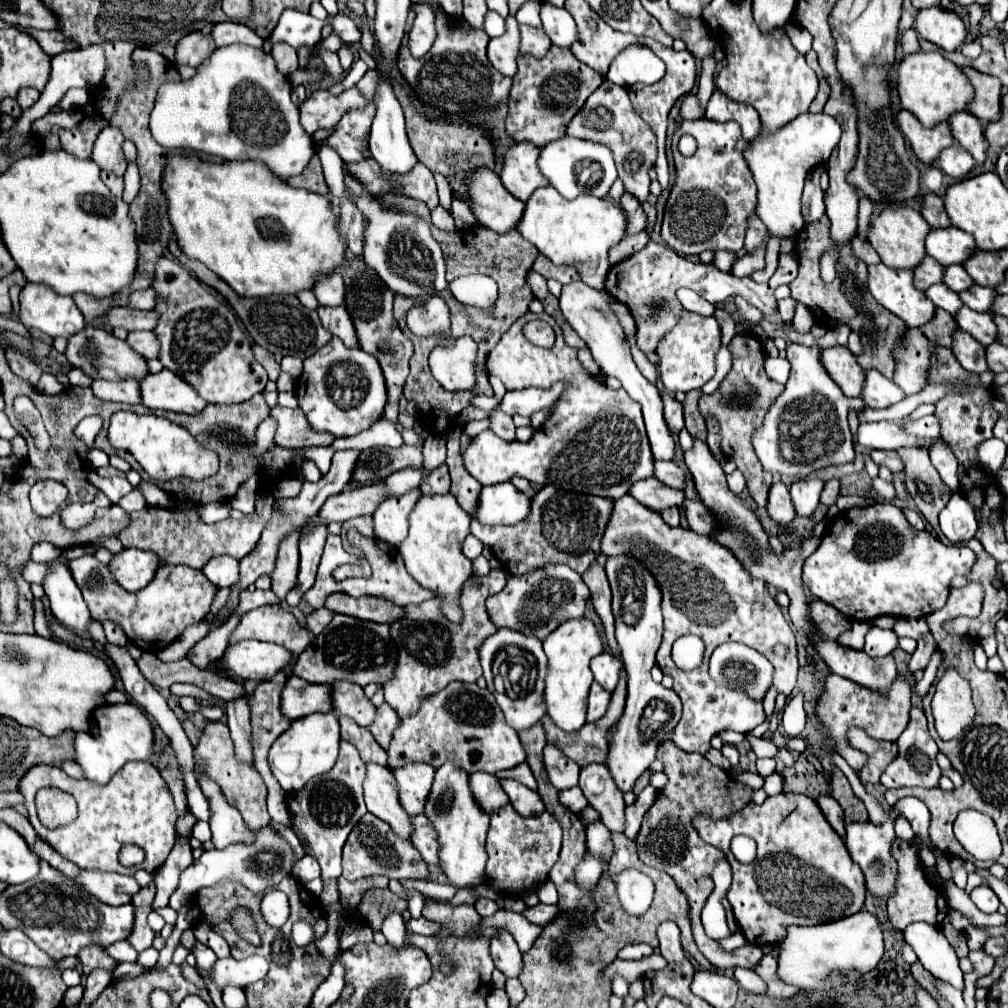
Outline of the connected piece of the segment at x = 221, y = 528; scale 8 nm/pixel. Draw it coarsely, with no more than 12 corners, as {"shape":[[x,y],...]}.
{"shape":[[257,490],[255,518],[205,524],[149,506],[119,532],[125,548],[203,568],[245,558],[275,498]]}

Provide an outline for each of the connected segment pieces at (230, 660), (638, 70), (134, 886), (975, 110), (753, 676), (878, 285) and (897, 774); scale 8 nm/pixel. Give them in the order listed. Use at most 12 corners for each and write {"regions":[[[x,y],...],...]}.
{"regions":[[[259,640],[227,646],[223,662],[257,682],[289,666],[287,648]],[[625,48],[607,78],[621,86],[653,84],[666,67],[651,48]],[[81,870],[75,884],[109,906],[129,904],[133,876]],[[961,68],[975,96],[967,112],[983,124],[1001,112],[1001,82]],[[727,642],[711,654],[715,682],[761,700],[773,666],[757,650]],[[869,266],[869,292],[917,328],[935,306],[913,286],[913,272]],[[921,708],[897,738],[885,788],[937,788],[941,768]]]}

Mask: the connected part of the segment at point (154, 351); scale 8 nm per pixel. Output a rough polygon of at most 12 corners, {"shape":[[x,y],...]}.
{"shape":[[129,332],[127,344],[147,360],[157,358],[153,332]]}

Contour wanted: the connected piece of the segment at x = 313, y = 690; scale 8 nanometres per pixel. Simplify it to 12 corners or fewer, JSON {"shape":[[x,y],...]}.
{"shape":[[289,676],[281,714],[289,720],[329,712],[325,684]]}

